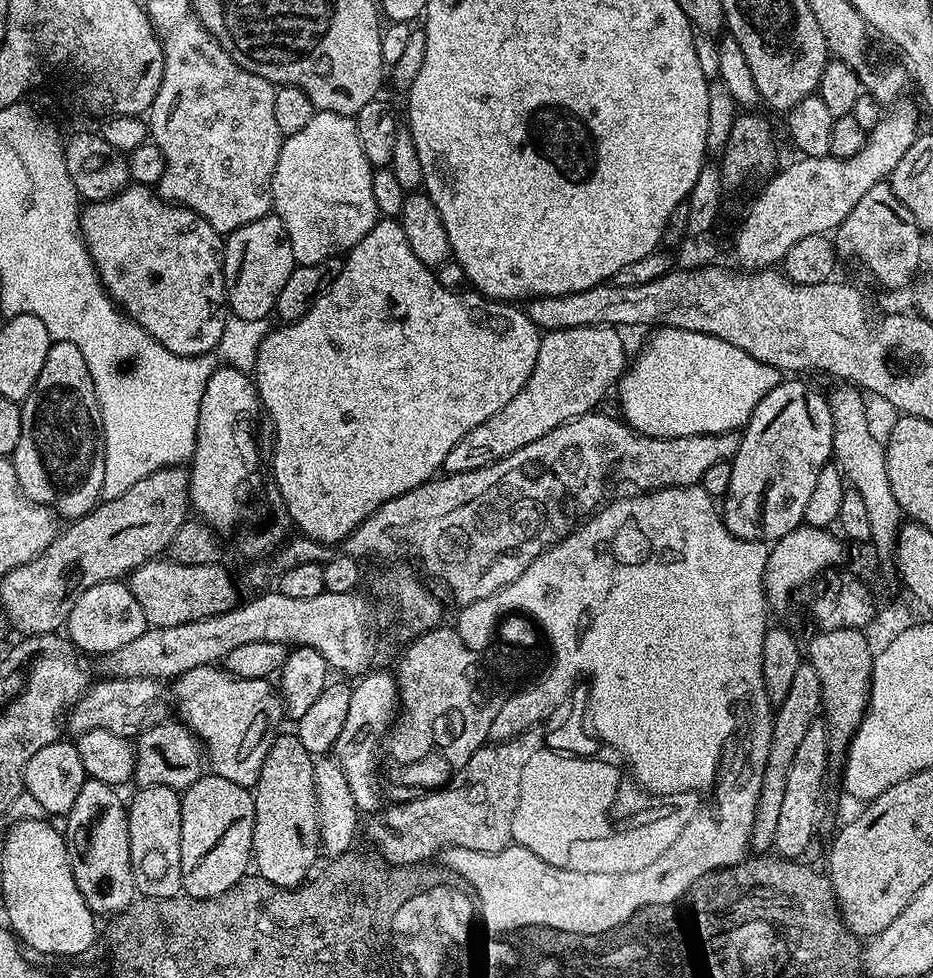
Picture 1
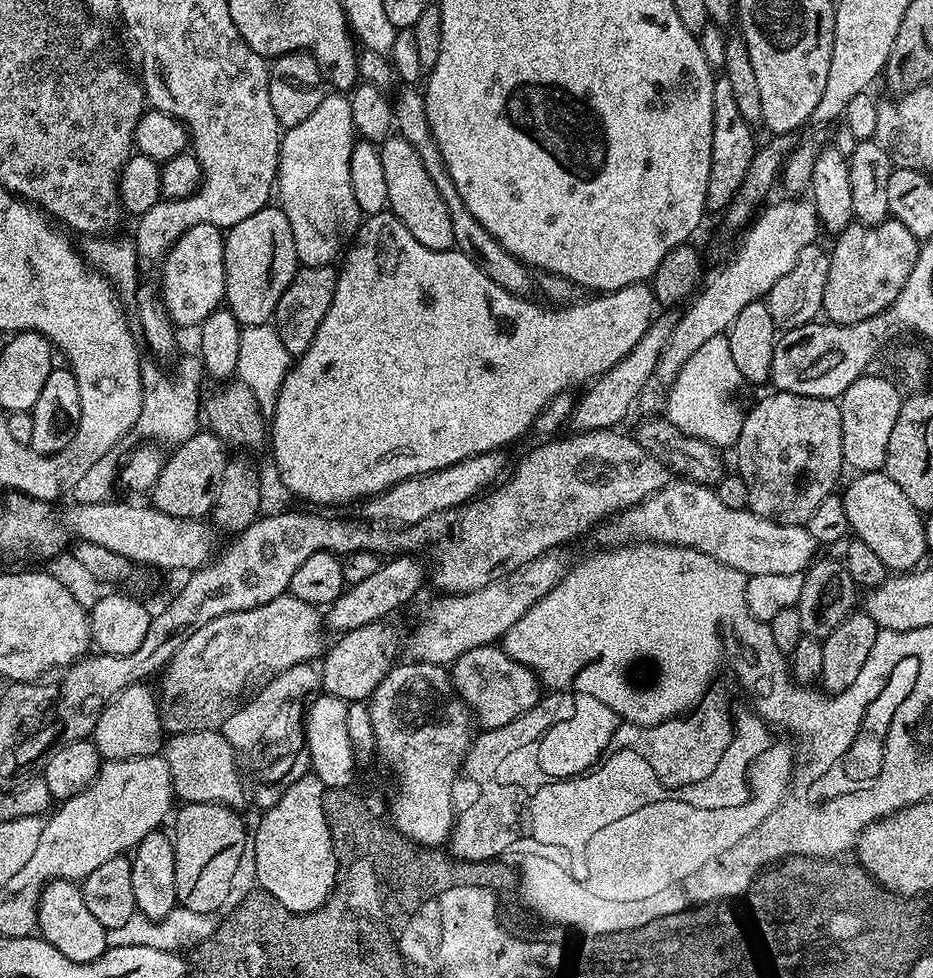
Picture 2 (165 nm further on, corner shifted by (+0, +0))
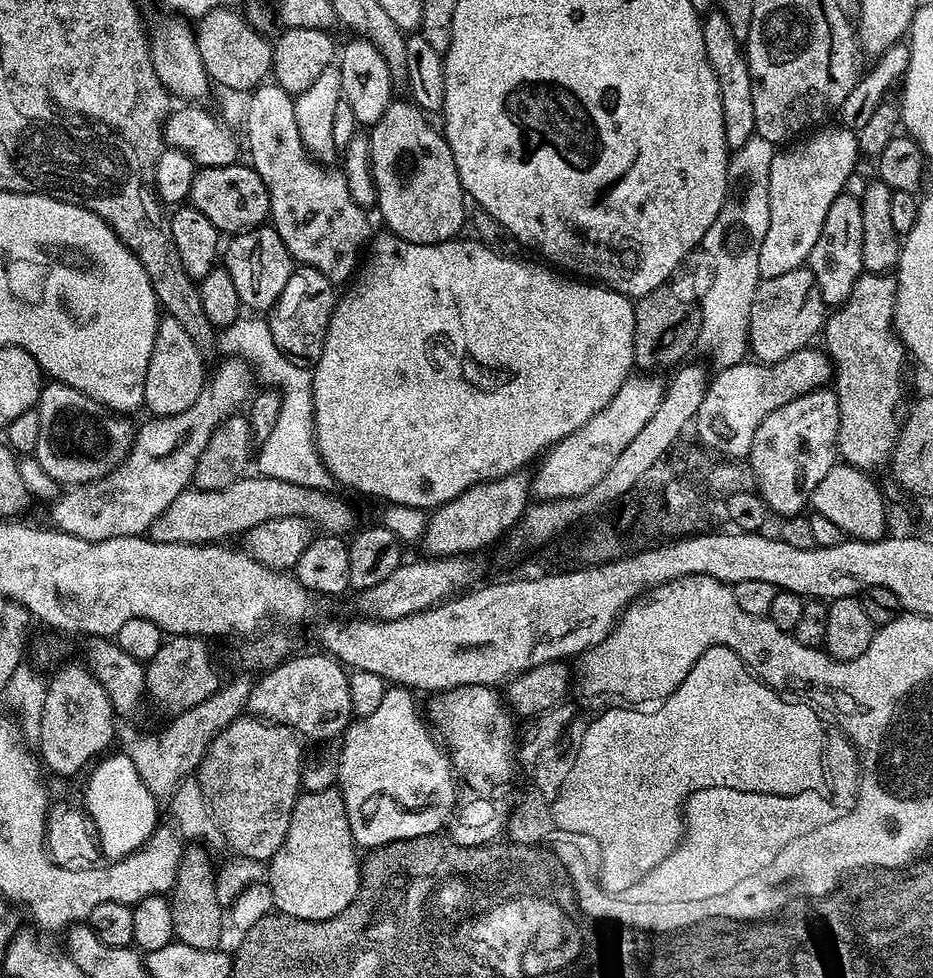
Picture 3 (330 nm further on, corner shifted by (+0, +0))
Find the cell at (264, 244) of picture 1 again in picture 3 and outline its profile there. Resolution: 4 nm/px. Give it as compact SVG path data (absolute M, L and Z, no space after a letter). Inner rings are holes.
M261 226L251 228L249 232L238 232L227 241L226 247L222 252L223 267L228 269L230 279L234 281L234 286L238 289L238 298L245 309L251 310L256 314L267 314L272 311L272 307L278 302L282 294L282 289L286 287L286 282L290 282L290 274L294 267L294 261L290 250L286 250L286 242L278 238L275 228L271 226Z

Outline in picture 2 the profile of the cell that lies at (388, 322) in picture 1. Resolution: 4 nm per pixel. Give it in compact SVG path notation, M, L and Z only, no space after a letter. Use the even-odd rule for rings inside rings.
M383 211L374 213L369 220L367 217L361 223L354 243L343 253L344 265L338 268L330 310L326 310L326 318L322 318L322 326L318 326L318 334L314 334L314 342L310 342L310 350L306 350L306 354L302 354L285 374L276 407L270 416L270 448L272 446L276 472L286 491L312 504L344 504L347 500L360 502L404 479L442 470L474 455L507 449L507 444L533 431L540 412L552 399L565 395L572 390L568 388L575 384L587 385L622 362L622 358L626 358L626 354L638 346L638 338L646 334L658 308L653 289L647 283L631 284L616 292L596 294L591 297L593 300L585 298L579 304L535 304L535 299L515 296L502 290L498 282L490 282L490 278L486 278L486 274L482 274L482 270L478 270L478 266L474 266L466 254L458 250L430 250L430 246L422 246L422 242L418 242L418 238L414 238L414 234L410 234L410 230L406 230L406 226L402 226L402 222L398 222L391 211Z

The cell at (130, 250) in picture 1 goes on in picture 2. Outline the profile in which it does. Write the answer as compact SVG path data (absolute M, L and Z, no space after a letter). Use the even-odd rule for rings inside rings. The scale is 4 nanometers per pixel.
M194 226L170 249L162 261L164 305L177 329L195 329L214 310L225 303L224 299L224 238L225 233L214 226Z

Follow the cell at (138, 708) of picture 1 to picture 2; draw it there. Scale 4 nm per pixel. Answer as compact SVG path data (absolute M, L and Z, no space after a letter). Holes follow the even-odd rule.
M291 594L279 596L272 602L248 610L222 614L222 618L214 618L214 622L206 622L206 626L194 630L194 634L182 642L178 654L174 654L159 677L160 717L164 719L165 729L172 734L223 729L226 718L230 718L230 714L234 714L240 707L242 697L249 691L247 688L251 684L259 685L265 678L271 678L295 664L315 661L325 651L324 634L326 625L321 609Z

